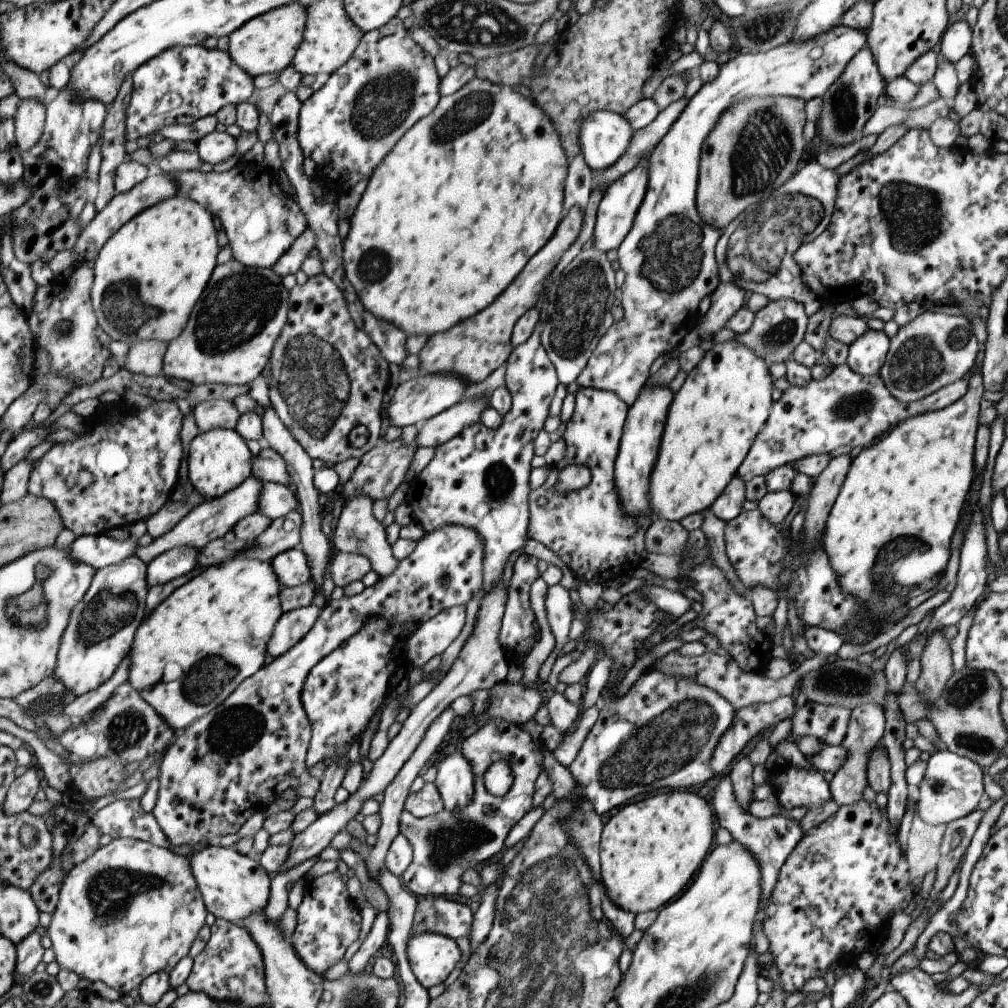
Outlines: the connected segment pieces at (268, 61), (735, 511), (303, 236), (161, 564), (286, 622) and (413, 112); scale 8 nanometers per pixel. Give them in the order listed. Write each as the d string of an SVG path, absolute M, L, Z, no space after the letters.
M293 3L248 20L228 36L226 51L229 58L251 78L267 72L280 73L287 65L291 65L302 39L305 19L306 8Z
M733 475L721 494L711 503L709 509L723 522L729 522L742 511L741 503L744 501L744 490L745 481L737 475Z
M305 229L295 238L293 244L281 254L280 258L272 264L271 270L281 278L287 274L294 274L301 266L301 262L308 257L307 254L311 252L314 244L314 234L309 229Z
M179 547L161 553L146 564L146 583L152 587L185 574L198 565L198 552L193 547Z
M313 605L296 608L292 611L281 613L273 625L271 636L266 644L266 654L277 658L287 652L302 636L305 636L320 610Z
M391 17L383 26L363 33L349 60L337 68L335 72L332 72L320 89L313 91L309 98L300 103L297 117L296 141L301 154L304 158L313 160L316 166L323 166L323 164L329 162L329 168L333 170L333 176L335 176L337 182L341 184L343 193L349 190L358 180L365 178L365 176L369 178L376 169L377 164L380 163L380 160L389 152L389 149L393 148L397 140L399 140L417 120L427 116L433 110L433 107L437 104L438 98L440 97L438 91L439 79L433 67L433 57L427 54L418 44L413 42L413 39L409 36L407 29L403 27L401 21L402 20L398 17Z

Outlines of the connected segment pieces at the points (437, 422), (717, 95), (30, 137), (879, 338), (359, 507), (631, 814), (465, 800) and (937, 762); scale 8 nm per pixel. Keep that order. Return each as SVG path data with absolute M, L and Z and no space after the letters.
M472 392L470 393L471 398L464 398L418 425L414 437L416 447L434 449L459 434L462 428L479 421L481 411L487 406L487 402L475 398Z
M833 25L828 31L820 32L814 39L803 43L785 43L764 53L741 51L735 58L719 65L717 76L703 83L686 102L679 116L648 156L648 179L644 199L633 217L629 232L616 248L615 266L625 272L625 284L619 294L623 317L601 335L592 349L592 355L576 378L579 387L614 392L629 406L637 398L640 388L646 384L649 366L653 360L660 354L668 356L669 352L683 340L685 333L696 328L700 322L701 316L697 312L697 306L705 296L712 294L719 283L714 246L722 232L704 223L696 211L698 158L701 144L704 143L721 112L745 99L784 96L807 101L815 96L821 97L841 74L851 57L865 46L865 41L866 34L863 31Z
M20 99L14 122L15 148L23 152L29 150L38 140L44 125L44 105L38 99Z
M868 328L849 344L845 364L858 375L875 375L885 362L887 351L888 338L885 333Z
M357 495L347 499L343 503L337 523L330 534L331 544L337 553L351 553L364 556L372 570L380 577L392 574L397 568L398 560L393 557L390 546L385 541L385 531L381 522L375 516L376 510L372 506L372 500L365 495Z
M675 790L667 794L655 794L645 800L637 800L618 808L617 813L602 826L598 842L600 882L604 884L606 897L611 904L634 915L657 911L675 896L680 895L679 890L684 890L691 882L705 854L711 850L709 846L714 845L713 826L716 827L709 804L693 792Z
M453 753L436 763L433 784L437 787L442 808L456 813L466 807L473 796L473 773L461 753Z
M945 749L930 750L925 764L925 773L918 783L916 800L916 815L919 820L928 825L946 825L968 815L977 807L979 798L983 794L983 784L981 783L983 771L977 763Z

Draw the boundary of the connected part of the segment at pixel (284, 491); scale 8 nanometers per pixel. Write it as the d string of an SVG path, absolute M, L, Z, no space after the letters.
M263 481L258 494L256 511L266 516L270 521L285 516L290 510L297 510L297 500L291 486Z

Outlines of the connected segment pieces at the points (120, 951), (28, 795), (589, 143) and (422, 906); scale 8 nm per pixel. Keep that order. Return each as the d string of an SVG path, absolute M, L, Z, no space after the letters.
M119 837L118 839L111 839L108 844L99 847L89 858L75 863L61 881L55 910L51 915L48 926L42 931L50 938L51 948L54 952L54 961L61 969L74 972L80 979L87 978L91 982L99 980L99 982L103 982L105 986L116 990L121 995L127 995L127 992L132 988L138 988L141 981L152 972L165 971L168 973L170 968L173 968L173 965L177 964L177 961L181 960L188 953L190 944L193 942L198 928L204 925L205 914L207 914L200 892L194 881L188 858L189 856L187 855L178 855L172 850L158 847L148 842Z
M35 767L29 769L19 777L15 777L5 793L5 800L2 806L3 812L8 815L25 811L31 804L33 796L39 790L39 780L35 773Z
M592 112L580 122L578 128L579 154L592 171L606 169L623 157L632 132L620 114Z
M422 897L415 905L411 934L439 933L453 940L459 936L468 938L471 921L469 907L454 898Z

